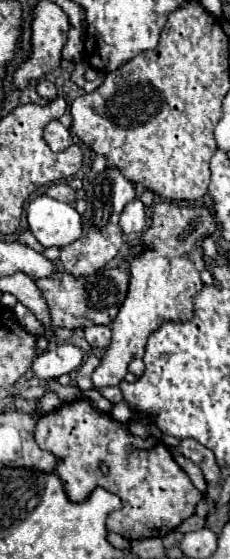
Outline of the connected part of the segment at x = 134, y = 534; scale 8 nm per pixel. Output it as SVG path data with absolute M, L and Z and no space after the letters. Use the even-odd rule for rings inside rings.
M80 397L42 415L36 423L34 439L40 449L48 449L56 457L56 475L72 503L86 501L96 487L122 499L122 509L108 515L106 527L128 541L166 537L184 519L194 515L196 503L202 497L188 473L174 461L172 453L160 439L130 433L130 421L116 421L110 413L96 409L90 399ZM100 465L106 465L110 473L102 475Z

